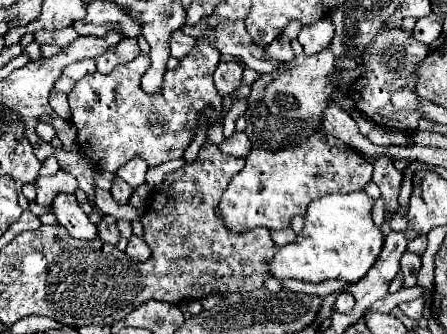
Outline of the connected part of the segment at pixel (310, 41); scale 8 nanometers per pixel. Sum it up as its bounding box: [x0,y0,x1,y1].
[299,17,333,55]

